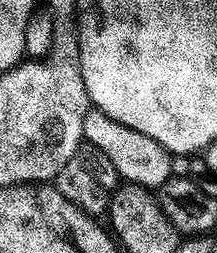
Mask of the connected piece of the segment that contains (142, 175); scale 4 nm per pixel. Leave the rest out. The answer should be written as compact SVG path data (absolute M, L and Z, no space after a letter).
M90 109L86 113L86 121L82 121L84 143L103 152L114 164L117 174L125 183L133 183L139 187L159 189L171 173L172 152L165 149L154 137L146 137L146 133L138 133L138 129L130 129L130 125L122 125L122 121L114 121L114 117L106 117L106 113Z

